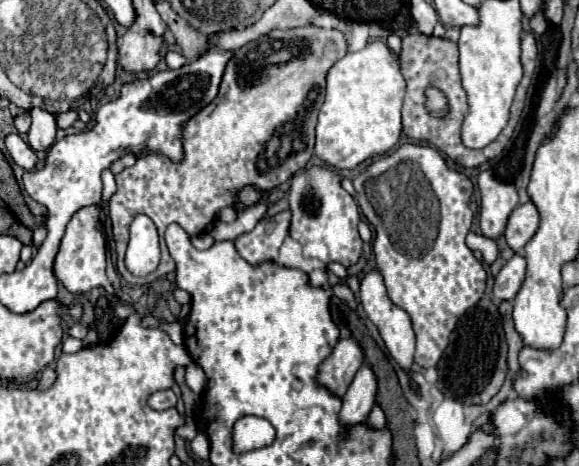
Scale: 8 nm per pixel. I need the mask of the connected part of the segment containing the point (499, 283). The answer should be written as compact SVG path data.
M514 255L498 273L494 283L494 297L500 301L512 301L522 287L526 271L526 259L522 255Z

